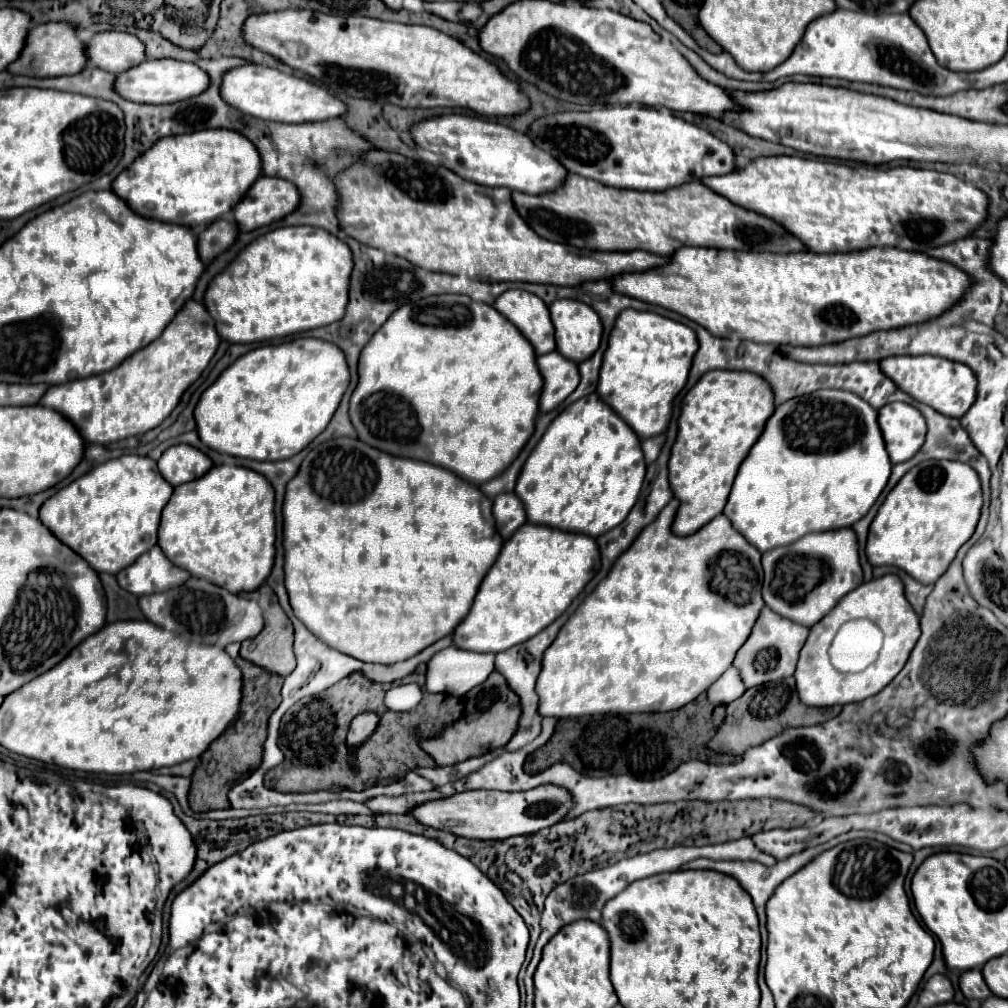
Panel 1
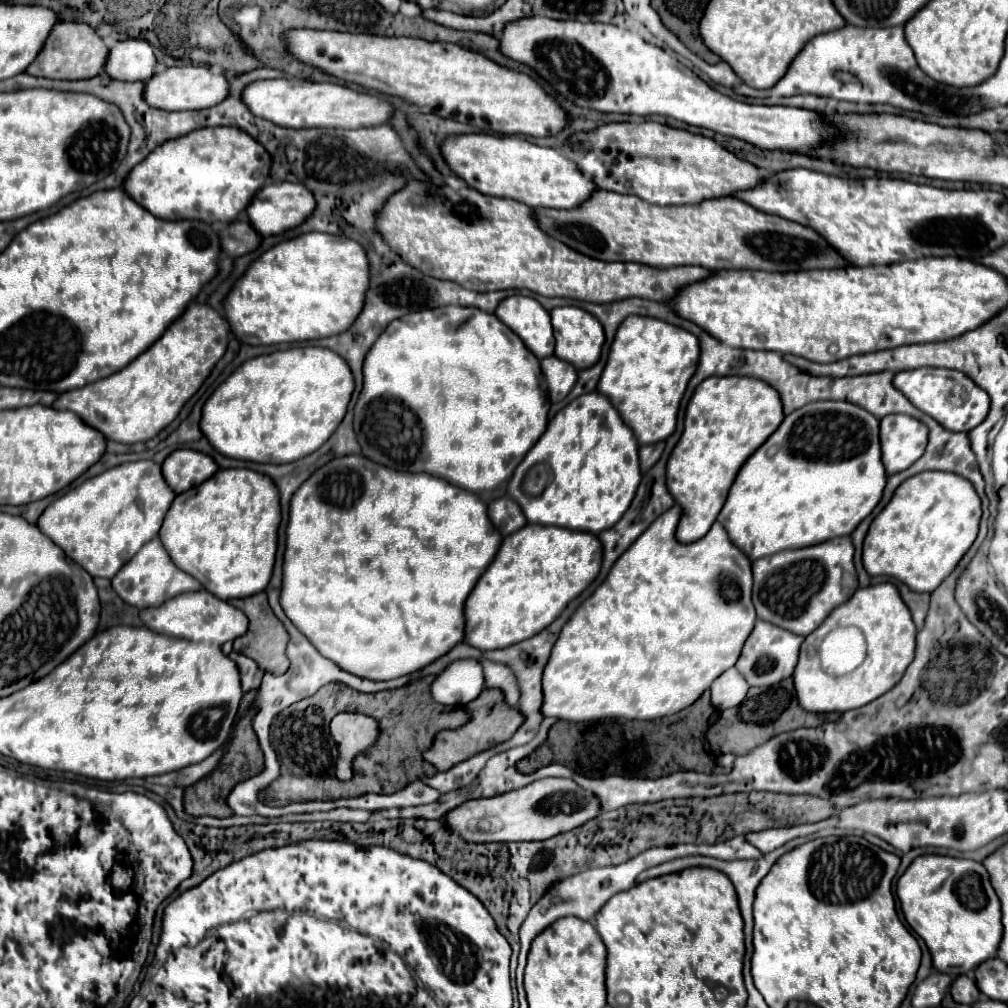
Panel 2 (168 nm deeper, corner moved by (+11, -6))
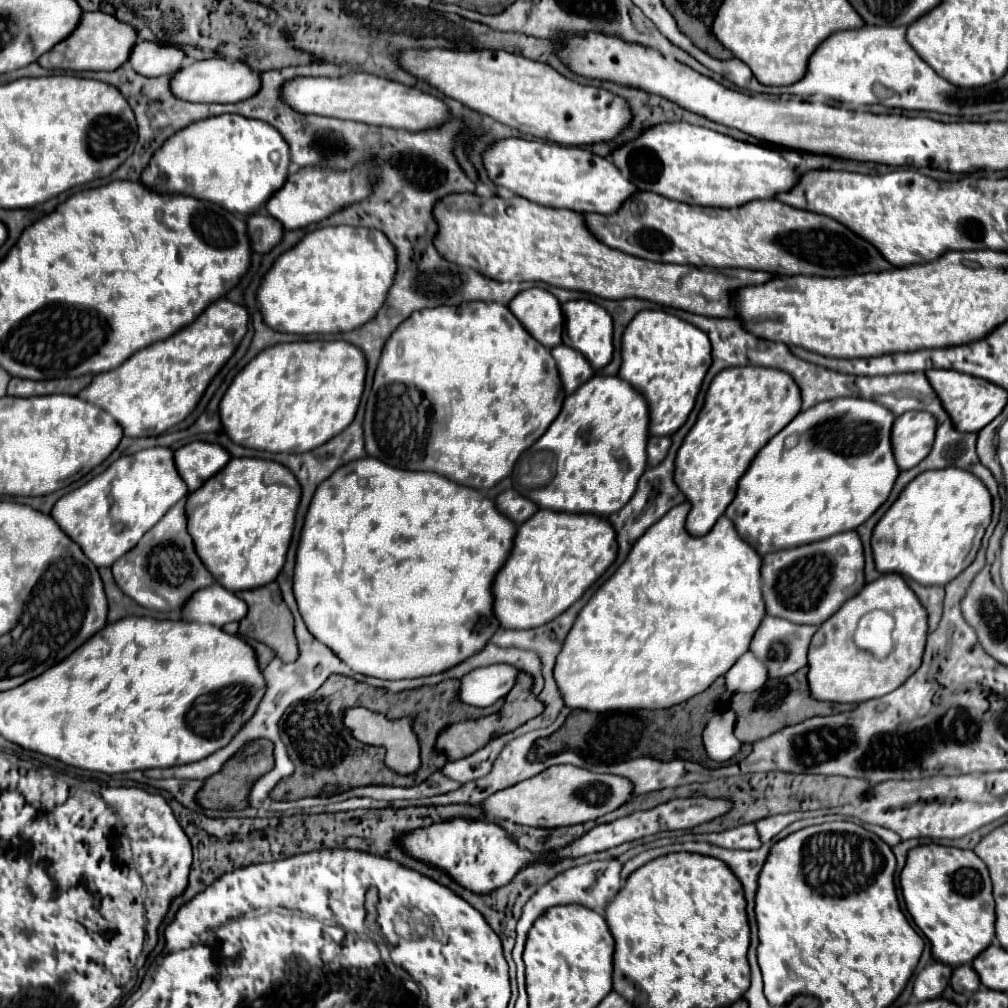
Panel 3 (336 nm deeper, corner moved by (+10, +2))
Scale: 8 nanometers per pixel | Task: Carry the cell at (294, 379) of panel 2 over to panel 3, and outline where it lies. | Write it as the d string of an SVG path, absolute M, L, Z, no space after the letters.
M345 340L275 344L259 352L225 392L219 414L227 436L241 446L267 452L309 452L353 422L363 390L367 362Z

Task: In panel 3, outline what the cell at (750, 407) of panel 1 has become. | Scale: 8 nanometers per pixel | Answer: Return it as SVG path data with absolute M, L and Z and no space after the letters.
M741 366L741 368L725 368L719 372L707 392L705 406L699 412L699 420L685 436L683 446L675 458L675 482L679 490L691 502L691 512L687 516L687 532L693 536L705 536L713 524L723 516L725 508L737 494L739 478L749 468L755 454L777 434L787 422L791 422L801 410L801 390L793 382L793 376L785 374L777 368L759 368L759 366Z

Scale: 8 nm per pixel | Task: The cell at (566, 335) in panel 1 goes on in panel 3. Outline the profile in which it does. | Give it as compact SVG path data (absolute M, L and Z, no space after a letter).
M573 300L563 304L563 316L565 316L563 344L579 350L595 370L605 368L613 358L613 322L609 312L589 300Z

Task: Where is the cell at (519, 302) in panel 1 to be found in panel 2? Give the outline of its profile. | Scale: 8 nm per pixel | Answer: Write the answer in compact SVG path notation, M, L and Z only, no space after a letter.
M508 296L500 302L494 314L522 338L536 358L542 360L554 354L550 314L534 298Z

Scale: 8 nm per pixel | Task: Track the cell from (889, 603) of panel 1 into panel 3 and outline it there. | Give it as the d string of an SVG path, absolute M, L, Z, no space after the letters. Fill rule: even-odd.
M883 574L875 582L863 586L863 590L847 600L839 612L835 612L827 622L823 622L809 646L809 688L811 696L825 702L863 702L871 698L885 696L899 688L919 666L923 660L925 644L927 644L927 610L903 580L901 574ZM875 608L889 610L895 616L893 640L895 648L885 660L867 658L865 652L857 650L853 642L853 632L857 628L857 620Z

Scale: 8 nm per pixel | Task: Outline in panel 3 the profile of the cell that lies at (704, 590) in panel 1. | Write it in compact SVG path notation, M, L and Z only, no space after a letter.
M683 502L681 506L675 506L673 510L669 510L669 514L665 514L665 518L661 518L661 522L657 522L657 526L651 526L633 546L633 550L629 552L629 558L617 568L617 572L597 590L597 594L585 604L585 608L579 612L561 654L557 656L557 664L555 664L555 680L557 686L561 686L561 694L563 694L563 702L569 708L583 708L583 710L591 710L591 712L607 712L607 710L619 710L619 708L671 708L675 704L681 704L697 694L701 694L703 690L707 690L719 676L723 676L735 662L739 656L743 656L749 650L749 642L755 634L755 630L759 628L761 620L765 618L765 602L763 602L763 594L761 594L761 556L745 542L739 538L735 524L721 516L717 520L717 524L713 526L713 530L707 536L695 538L685 530L685 518L689 512L689 504Z

